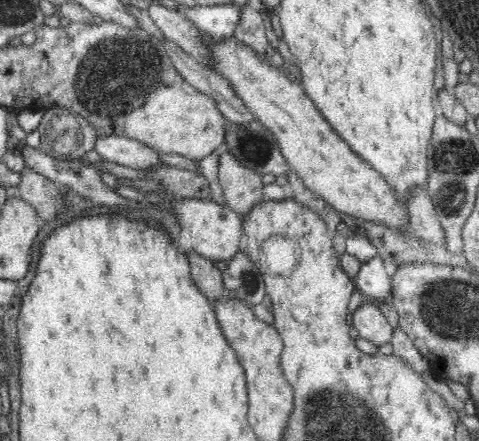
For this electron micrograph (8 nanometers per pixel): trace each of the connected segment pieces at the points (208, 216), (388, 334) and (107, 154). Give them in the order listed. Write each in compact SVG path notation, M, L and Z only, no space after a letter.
M176 197L170 202L174 216L180 228L186 228L192 239L193 250L207 260L229 260L243 246L242 219L229 207L222 206L214 201L202 199L180 199Z
M368 302L352 312L352 326L360 337L374 343L376 347L388 344L394 334L394 329L378 307Z
M112 135L98 138L94 149L102 159L136 170L160 168L162 160L156 149L146 146L138 140L129 139L126 135Z

